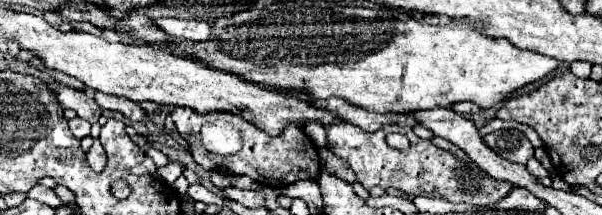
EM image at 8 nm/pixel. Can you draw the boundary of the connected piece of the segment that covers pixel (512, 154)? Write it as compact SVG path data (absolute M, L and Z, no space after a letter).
M517 129L489 133L483 137L483 141L487 143L487 147L491 147L491 151L495 151L499 157L503 157L511 163L525 165L527 159L533 155L533 145Z

